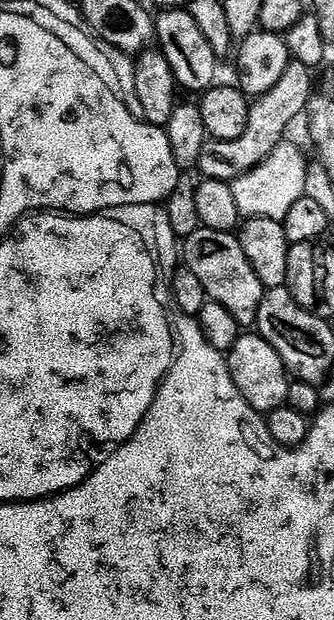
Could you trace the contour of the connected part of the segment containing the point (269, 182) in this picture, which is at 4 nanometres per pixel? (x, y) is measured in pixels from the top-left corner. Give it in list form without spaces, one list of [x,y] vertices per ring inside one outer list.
[[[289,140],[281,141],[267,159],[230,182],[241,215],[245,219],[270,218],[283,221],[291,205],[305,197],[308,168],[308,160],[305,160],[301,150]]]

